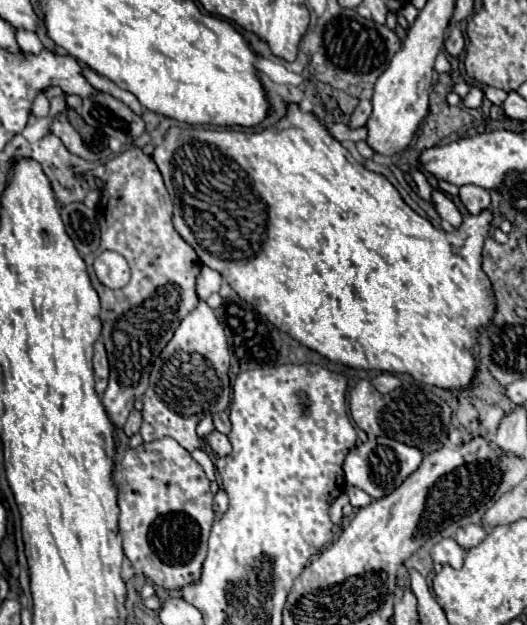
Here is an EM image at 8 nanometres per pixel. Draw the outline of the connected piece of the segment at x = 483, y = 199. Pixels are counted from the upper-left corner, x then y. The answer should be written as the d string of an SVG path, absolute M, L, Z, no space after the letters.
M468 184L468 186L460 188L460 200L470 214L480 214L482 210L486 210L490 206L488 190L484 190L480 186L474 186L474 184Z

